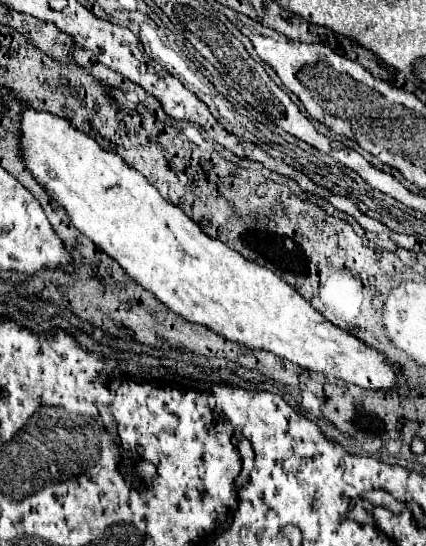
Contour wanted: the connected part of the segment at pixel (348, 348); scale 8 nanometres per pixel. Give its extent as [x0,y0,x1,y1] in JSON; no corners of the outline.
[16,100,396,390]

